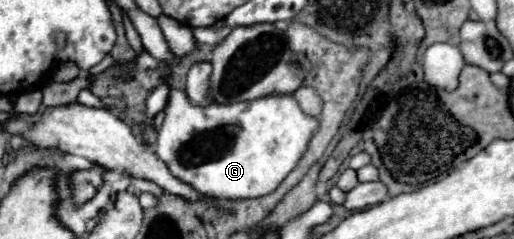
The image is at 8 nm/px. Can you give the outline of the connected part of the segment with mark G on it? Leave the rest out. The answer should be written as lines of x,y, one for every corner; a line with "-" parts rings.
172,88
166,104
166,118
162,128
158,130
158,142
154,152
176,178
188,182
192,188
196,188
198,194
204,194
204,198
258,198
274,192
278,184
290,174
290,170
306,152
316,128
318,120
304,114
292,94
280,94
236,104
212,104
200,110
200,106
192,106
188,102
182,90

